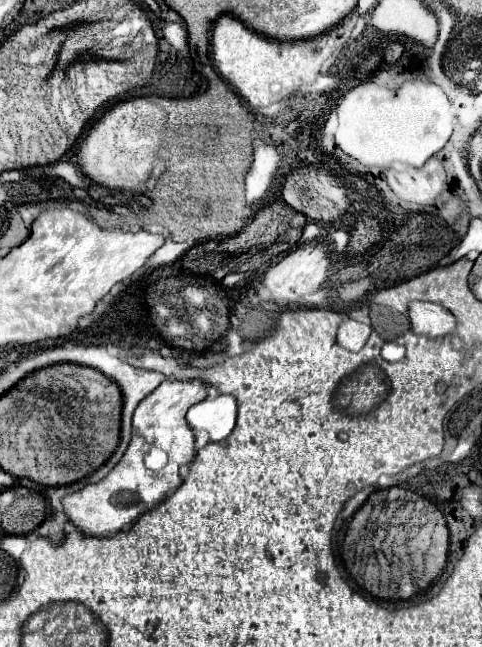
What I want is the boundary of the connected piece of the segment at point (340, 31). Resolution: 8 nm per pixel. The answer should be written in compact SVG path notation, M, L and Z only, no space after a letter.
M223 15L213 23L211 31L211 61L215 71L235 89L235 93L247 101L251 107L267 107L275 101L281 101L293 95L301 85L309 85L321 73L323 63L333 55L337 45L351 31L351 17L337 25L337 31L323 33L305 41L281 43L269 37L263 37L239 19Z

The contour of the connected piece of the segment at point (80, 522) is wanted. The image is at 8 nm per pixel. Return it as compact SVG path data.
M167 379L161 387L157 387L157 391L153 391L153 395L149 395L149 399L143 399L133 413L131 443L121 461L99 483L85 485L81 491L61 499L67 521L73 523L83 535L113 535L173 493L181 485L179 467L187 465L195 455L195 437L185 421L185 413L191 405L203 401L205 395L205 385L197 379Z

